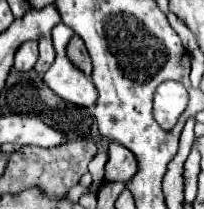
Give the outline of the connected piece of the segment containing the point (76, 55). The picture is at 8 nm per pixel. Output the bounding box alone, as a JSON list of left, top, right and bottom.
[67,35,91,77]

